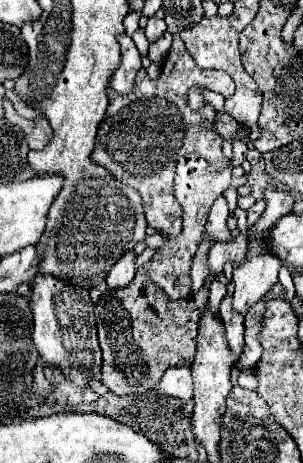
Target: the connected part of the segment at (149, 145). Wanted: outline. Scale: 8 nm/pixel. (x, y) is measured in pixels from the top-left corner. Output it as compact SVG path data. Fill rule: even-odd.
M179 34L173 36L173 46L163 62L163 72L157 80L149 80L147 72L141 68L135 78L133 90L127 94L115 94L109 88L109 106L99 132L95 138L95 148L91 160L117 176L129 188L135 188L141 194L145 220L151 228L161 234L177 236L181 232L183 208L173 196L173 176L177 158L185 152L199 152L207 162L217 164L219 170L227 166L227 158L221 152L221 138L203 128L203 120L215 116L215 110L193 112L187 106L187 92L197 82L203 82L215 92L233 92L235 84L229 74L219 70L203 70L195 64L187 52Z

